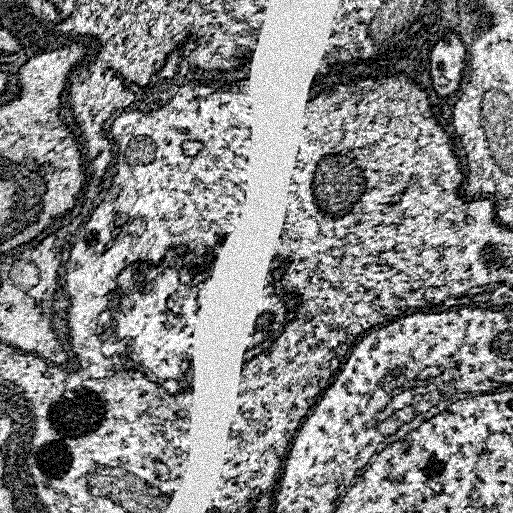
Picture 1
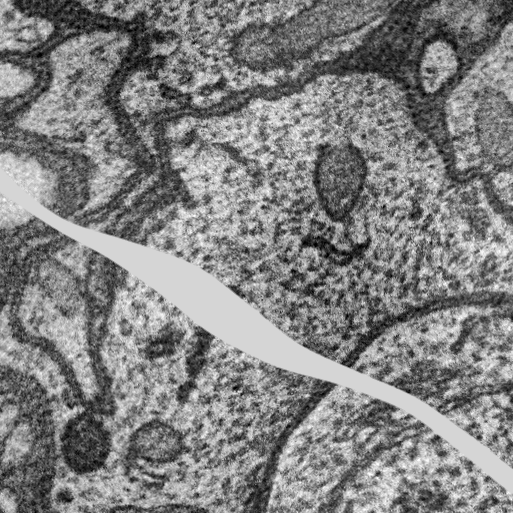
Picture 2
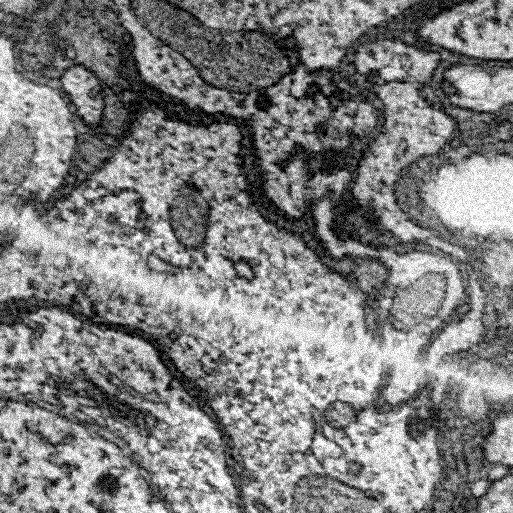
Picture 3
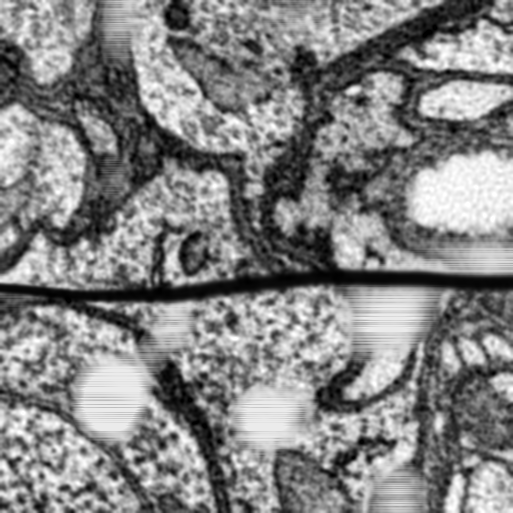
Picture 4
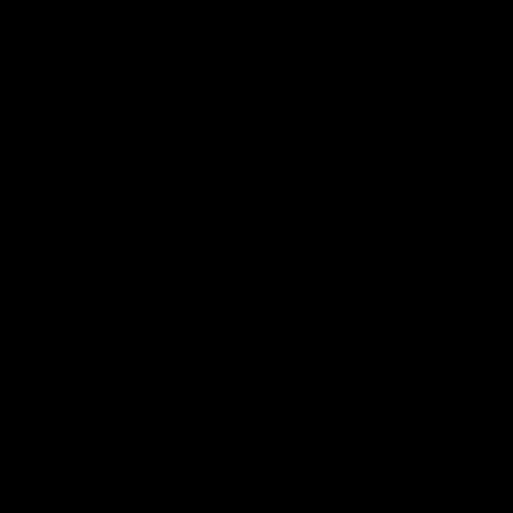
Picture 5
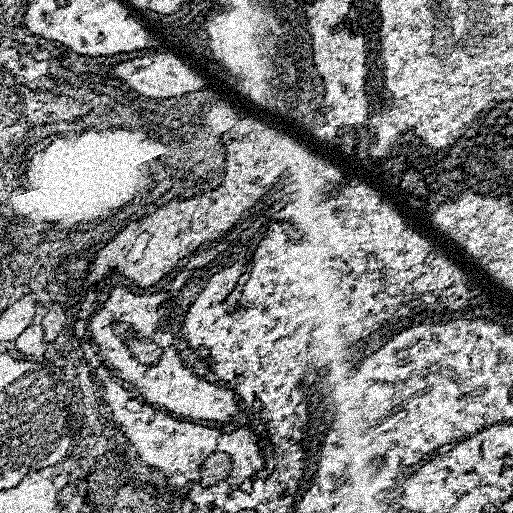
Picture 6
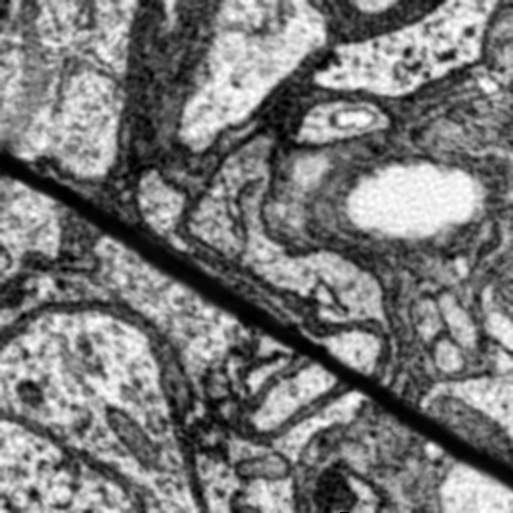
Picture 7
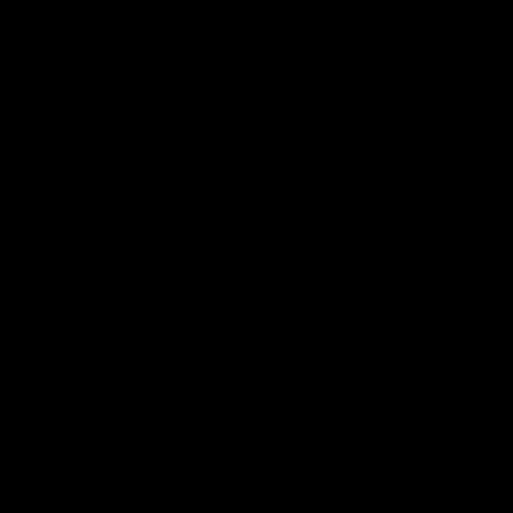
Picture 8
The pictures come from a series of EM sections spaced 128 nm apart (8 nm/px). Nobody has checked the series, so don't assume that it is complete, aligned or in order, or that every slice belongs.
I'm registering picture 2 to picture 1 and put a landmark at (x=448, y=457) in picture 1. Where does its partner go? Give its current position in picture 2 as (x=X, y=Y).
(x=441, y=464)

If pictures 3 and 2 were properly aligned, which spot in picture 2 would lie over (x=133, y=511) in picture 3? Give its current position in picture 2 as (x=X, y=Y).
(x=384, y=511)

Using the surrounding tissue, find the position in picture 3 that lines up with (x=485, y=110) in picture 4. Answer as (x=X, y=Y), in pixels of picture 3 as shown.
(x=477, y=105)

